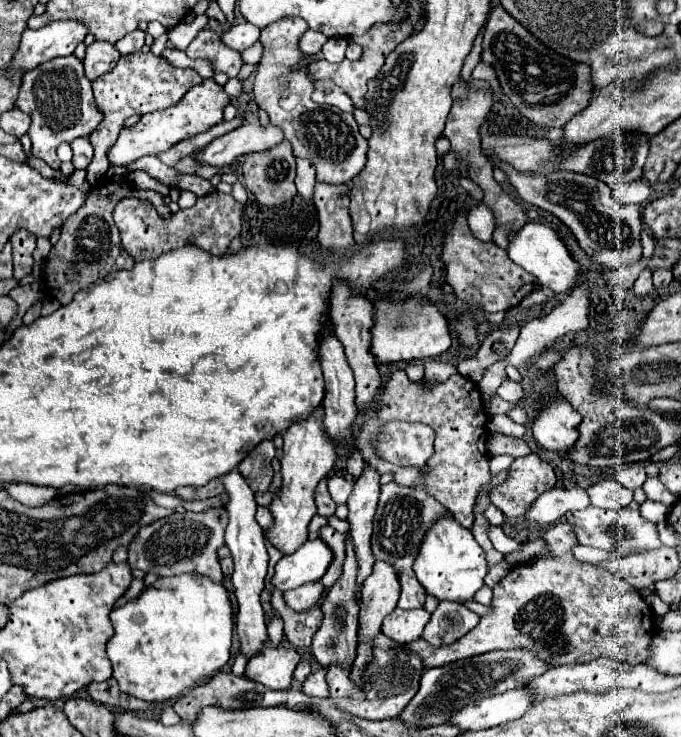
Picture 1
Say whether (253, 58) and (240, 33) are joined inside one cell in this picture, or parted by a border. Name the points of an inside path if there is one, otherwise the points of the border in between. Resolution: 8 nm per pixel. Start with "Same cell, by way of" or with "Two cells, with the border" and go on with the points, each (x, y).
Two cells, with the border (240, 53), (260, 41)

